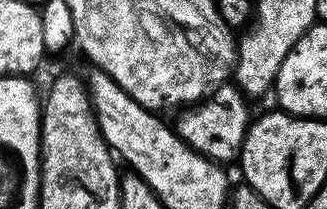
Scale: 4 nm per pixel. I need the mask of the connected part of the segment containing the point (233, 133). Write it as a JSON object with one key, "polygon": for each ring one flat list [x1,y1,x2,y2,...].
{"polygon":[[224,83,210,95,190,107,184,108,179,122,173,128,190,149,211,161,220,163,234,162,243,147,247,127,253,120,253,113,247,110,248,98,234,83]]}

